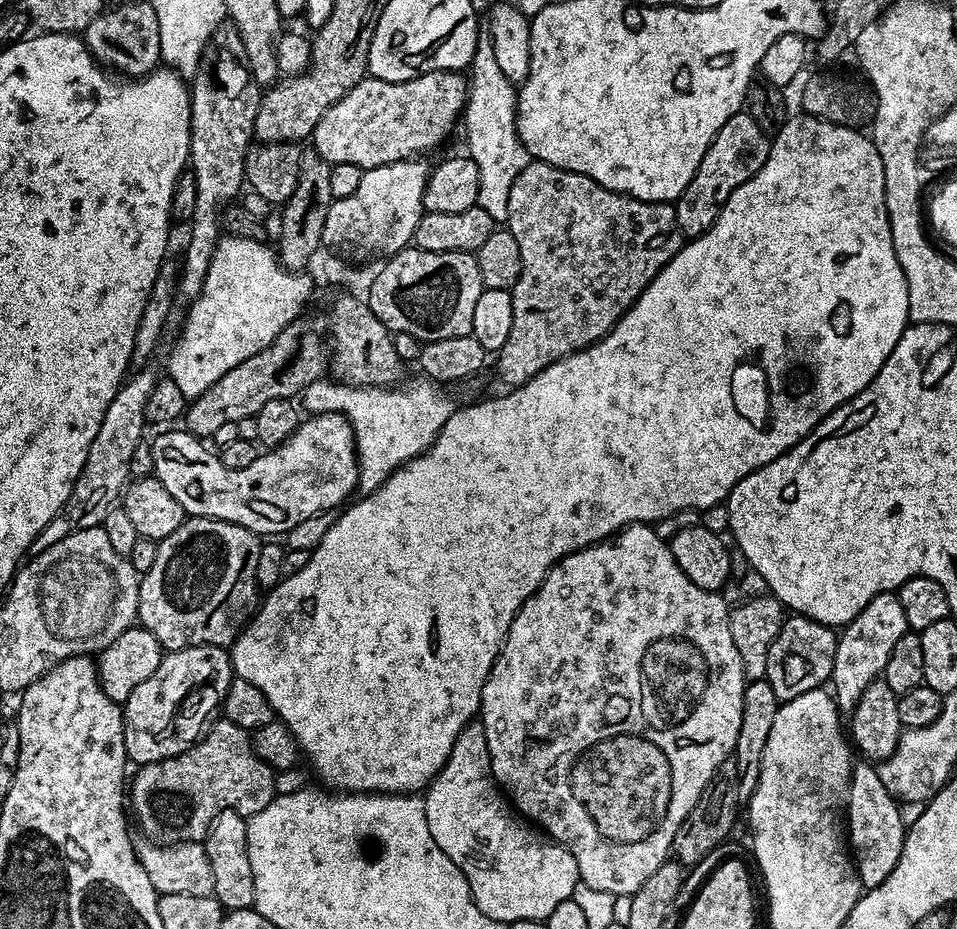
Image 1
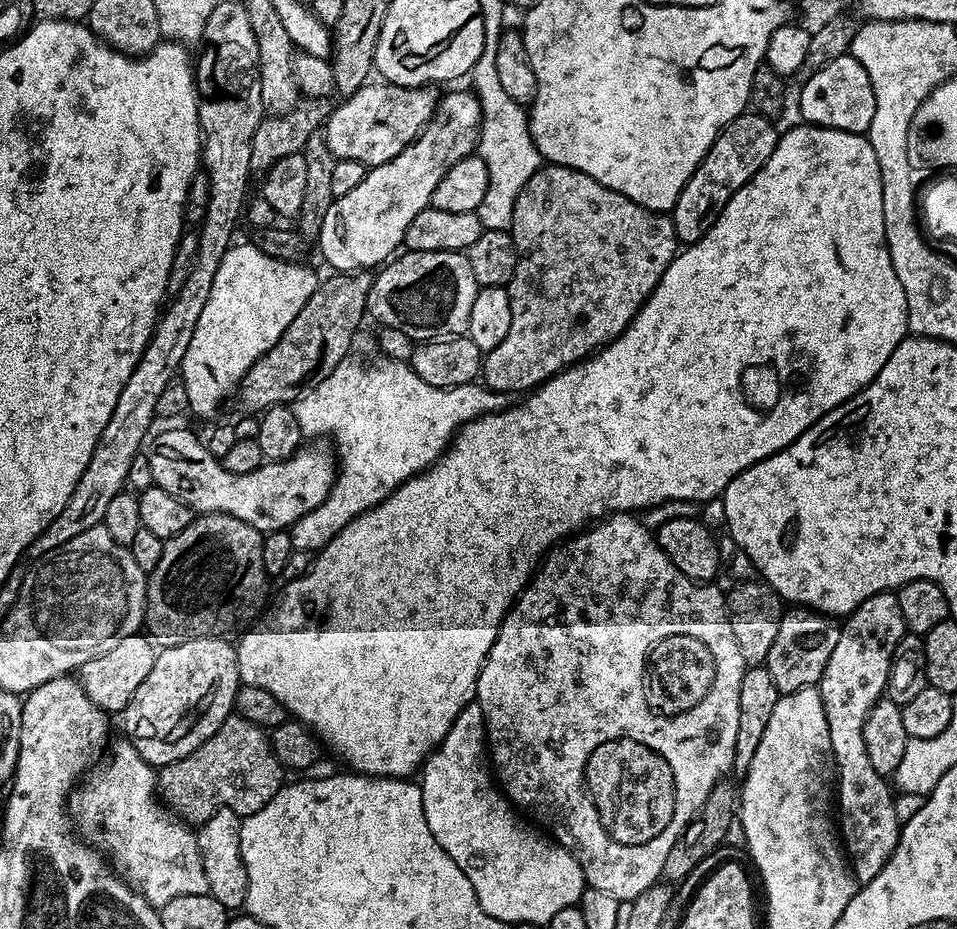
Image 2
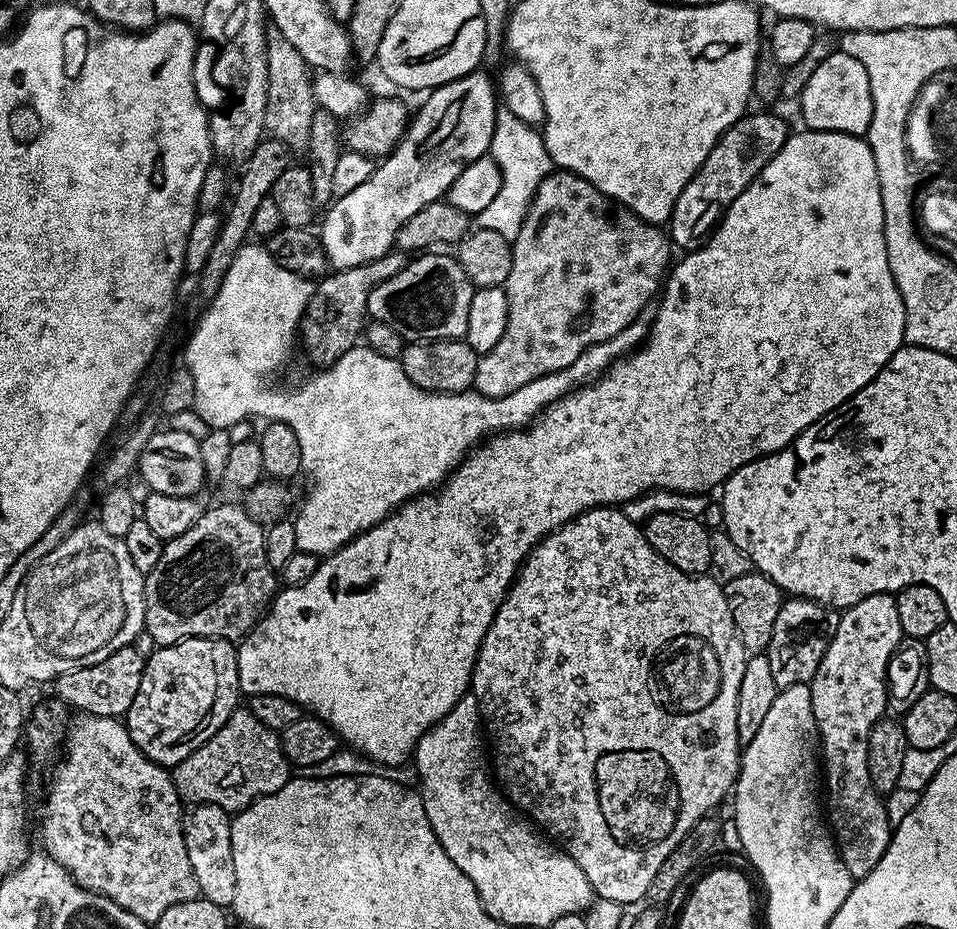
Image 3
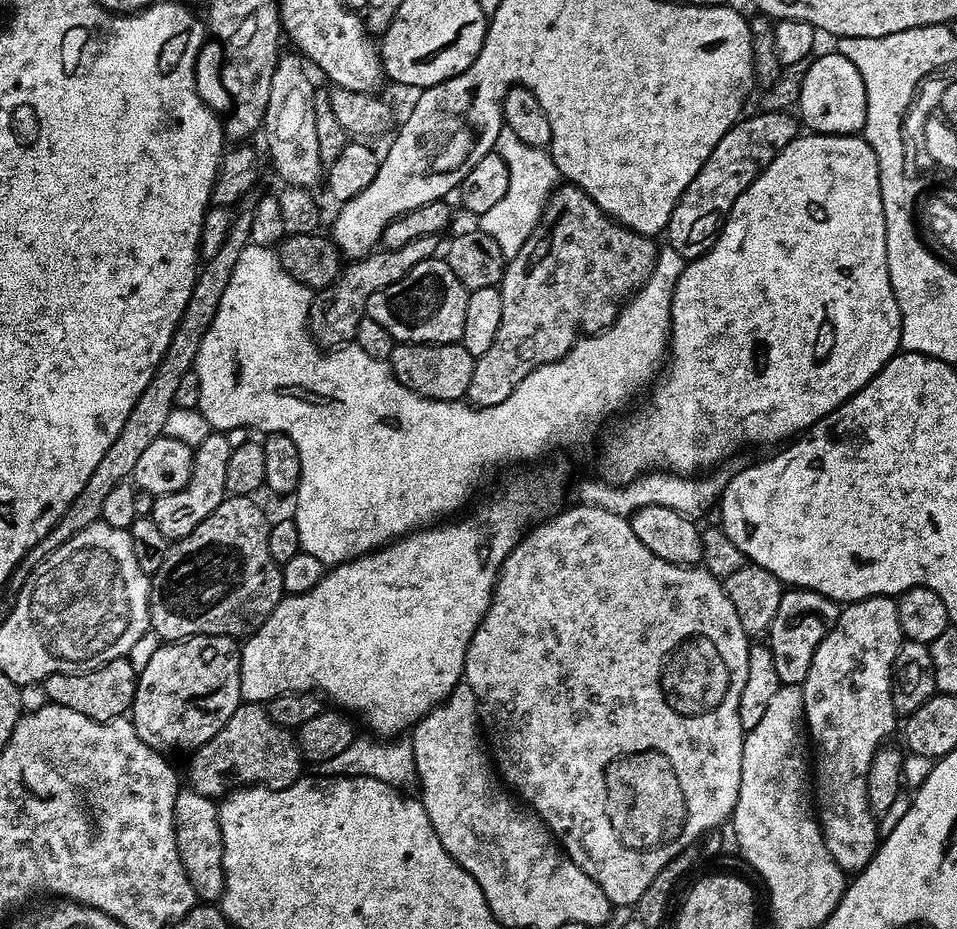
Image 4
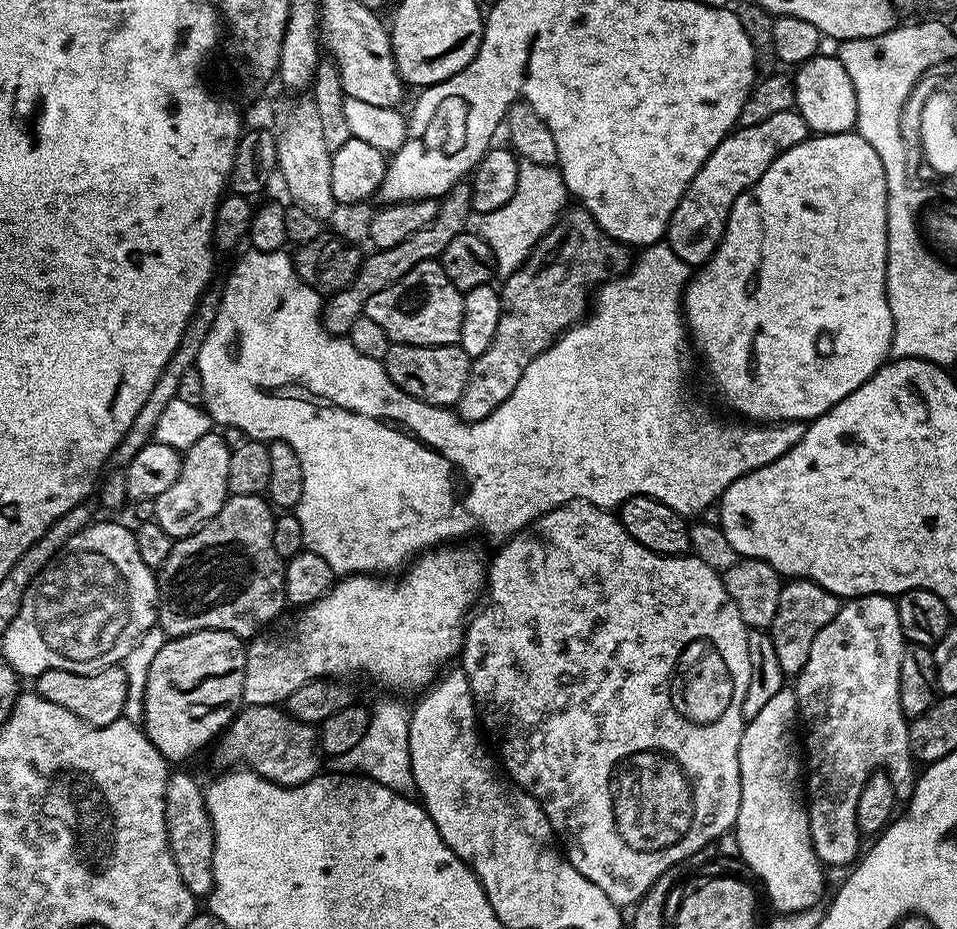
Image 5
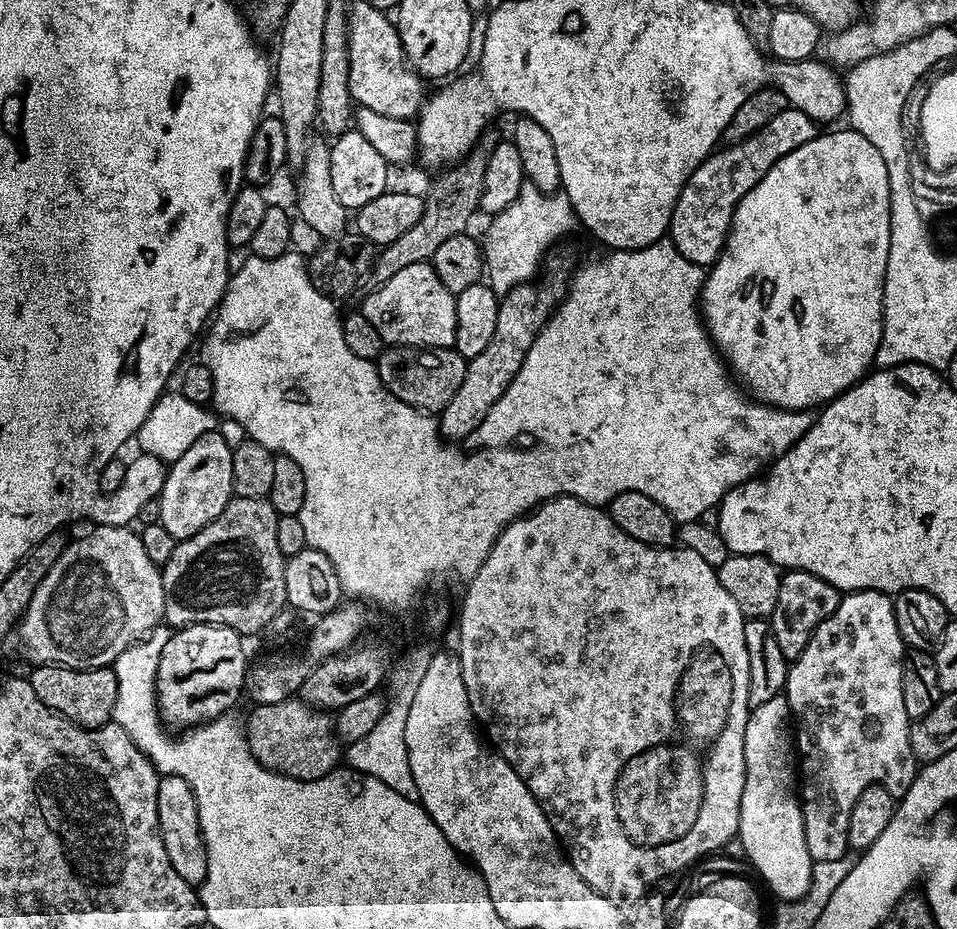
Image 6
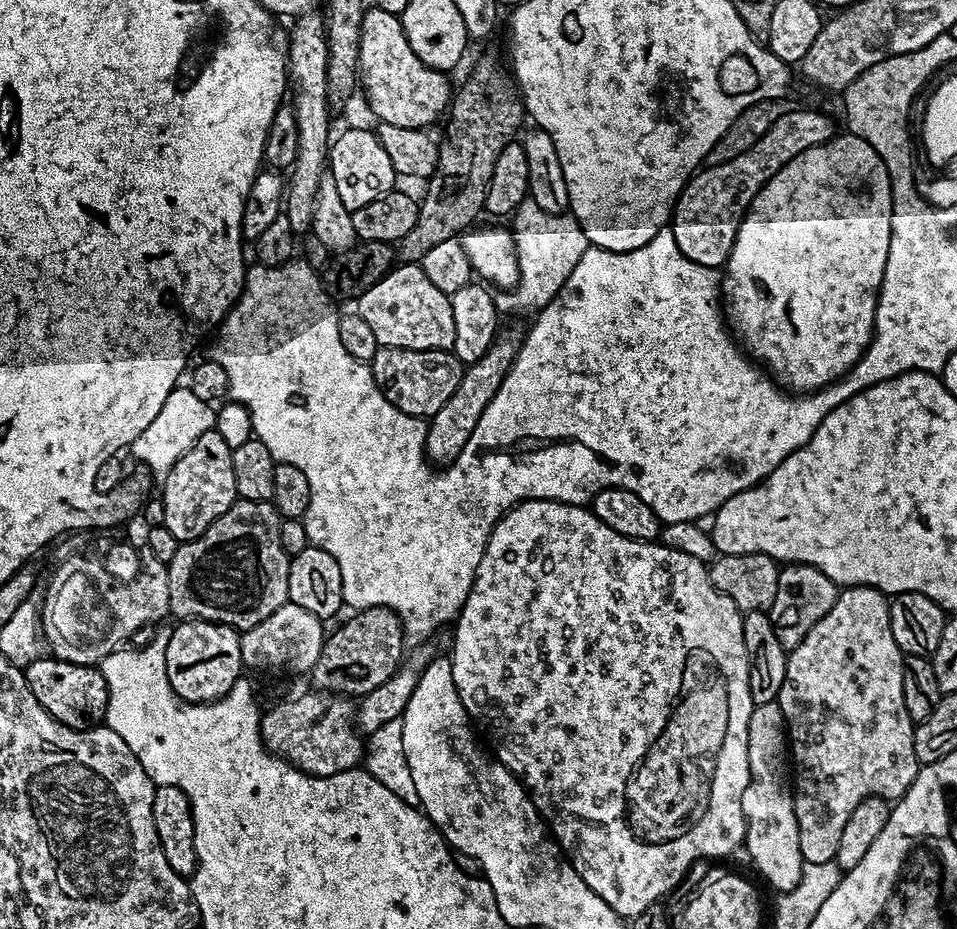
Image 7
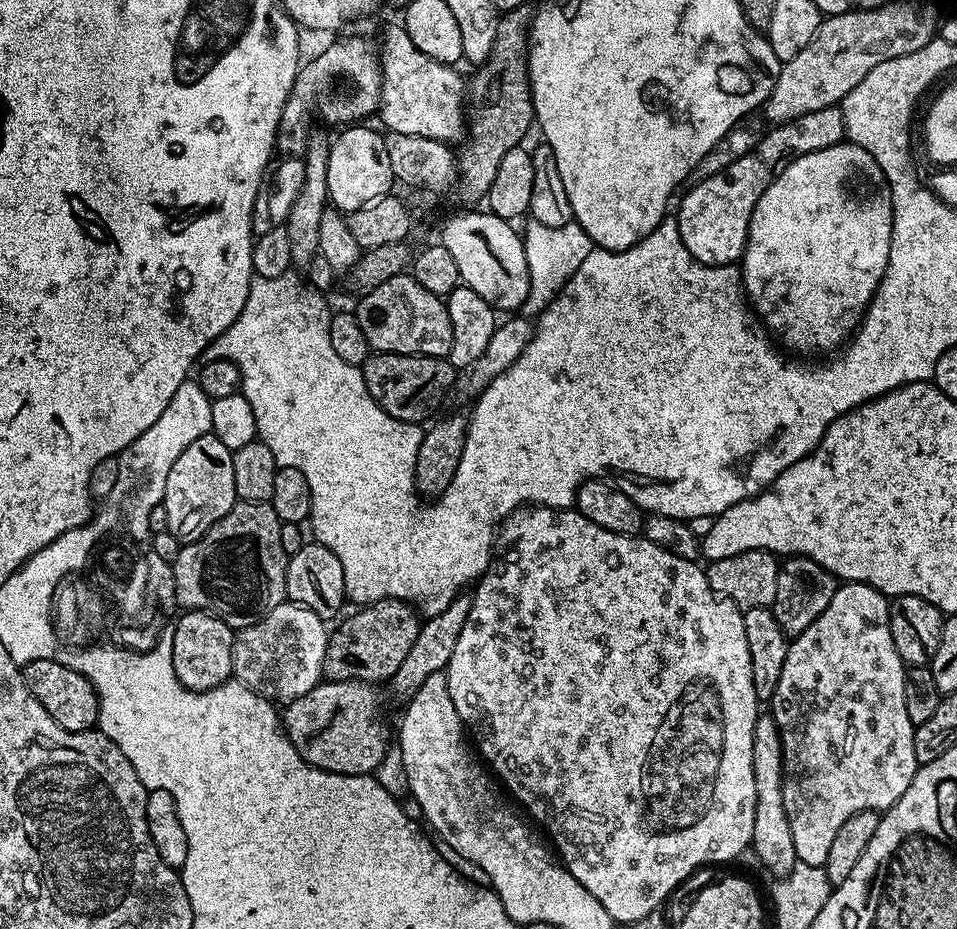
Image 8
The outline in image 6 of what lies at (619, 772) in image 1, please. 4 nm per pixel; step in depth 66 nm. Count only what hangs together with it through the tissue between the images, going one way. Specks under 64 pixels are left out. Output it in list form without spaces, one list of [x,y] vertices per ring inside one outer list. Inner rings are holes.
[[[657,746],[639,752],[624,763],[620,777],[616,779],[616,809],[618,822],[622,830],[640,848],[658,848],[671,840],[682,838],[686,830],[694,826],[694,821],[700,816],[704,801],[704,770],[701,757],[695,756],[688,748],[668,748]]]

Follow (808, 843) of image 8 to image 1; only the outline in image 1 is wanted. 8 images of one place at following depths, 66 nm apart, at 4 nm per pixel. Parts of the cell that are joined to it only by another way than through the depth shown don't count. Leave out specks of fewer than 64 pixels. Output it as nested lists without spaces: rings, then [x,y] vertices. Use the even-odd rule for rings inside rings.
[[[891,592],[878,594],[849,624],[843,625],[836,642],[830,677],[830,691],[841,713],[853,712],[866,688],[881,679],[886,662],[890,659],[890,650],[894,650],[898,638],[909,630],[899,595]],[[860,762],[853,767],[846,801],[846,843],[861,889],[877,888],[886,882],[886,878],[897,875],[898,858],[902,858],[906,835],[906,820],[904,824],[900,809],[901,805],[886,790],[871,763]]]

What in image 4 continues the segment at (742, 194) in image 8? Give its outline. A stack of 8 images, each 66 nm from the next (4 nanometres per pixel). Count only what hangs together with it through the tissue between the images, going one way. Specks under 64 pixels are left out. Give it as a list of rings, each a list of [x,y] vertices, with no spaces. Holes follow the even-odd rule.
[[[757,111],[757,116],[745,115],[732,125],[732,129],[720,139],[718,146],[706,158],[702,170],[686,186],[682,198],[674,206],[670,214],[670,222],[666,229],[667,247],[678,250],[685,262],[696,260],[710,246],[714,246],[720,227],[724,225],[728,211],[734,202],[752,185],[754,178],[781,152],[791,140],[798,135],[796,120],[791,111],[765,112]]]

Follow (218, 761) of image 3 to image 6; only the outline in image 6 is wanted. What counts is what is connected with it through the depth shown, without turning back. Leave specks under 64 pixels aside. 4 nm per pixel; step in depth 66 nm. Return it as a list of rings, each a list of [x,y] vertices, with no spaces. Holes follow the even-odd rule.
[[[299,698],[256,704],[253,709],[246,719],[246,735],[248,748],[259,764],[296,780],[317,780],[336,771],[342,760],[342,741],[327,711],[312,708]]]

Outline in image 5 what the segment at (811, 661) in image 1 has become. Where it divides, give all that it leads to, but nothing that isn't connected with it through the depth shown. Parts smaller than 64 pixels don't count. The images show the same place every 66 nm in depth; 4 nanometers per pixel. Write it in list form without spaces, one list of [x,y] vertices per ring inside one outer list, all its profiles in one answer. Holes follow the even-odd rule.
[[[792,578],[781,587],[778,614],[774,614],[770,635],[774,650],[778,653],[778,666],[782,666],[785,677],[795,678],[800,675],[802,666],[806,666],[806,658],[810,658],[810,646],[814,646],[814,638],[818,638],[818,630],[822,630],[822,626],[826,626],[826,622],[838,614],[841,603],[841,597],[818,586],[813,580]]]

